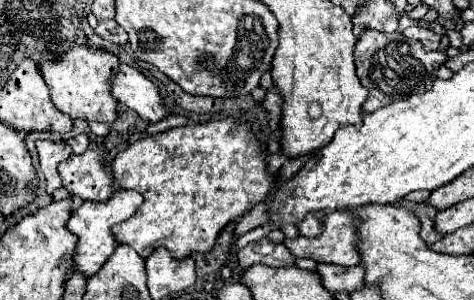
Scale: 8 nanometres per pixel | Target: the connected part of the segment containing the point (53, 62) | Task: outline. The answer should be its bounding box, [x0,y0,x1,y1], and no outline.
[39,43,119,123]

